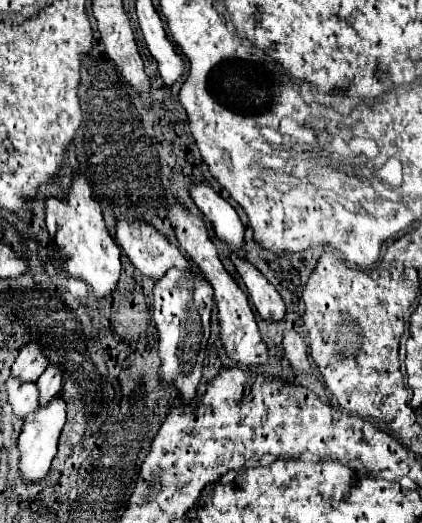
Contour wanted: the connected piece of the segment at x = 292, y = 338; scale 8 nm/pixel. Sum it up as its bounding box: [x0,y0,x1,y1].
[283,329,311,373]

